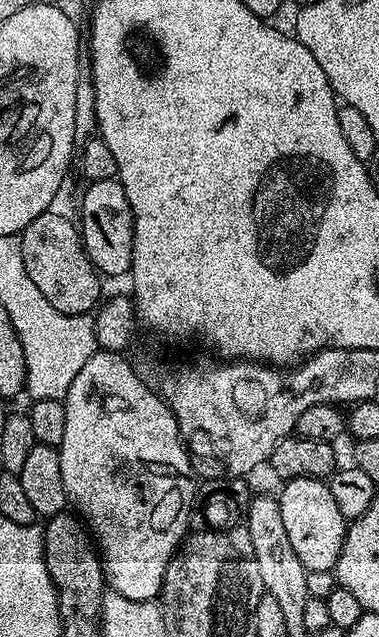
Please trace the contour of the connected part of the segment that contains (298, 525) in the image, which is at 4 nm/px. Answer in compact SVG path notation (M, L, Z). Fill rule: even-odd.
M299 477L293 481L284 481L284 490L278 493L282 507L282 524L286 526L286 536L298 554L302 567L309 574L335 570L338 555L342 555L342 543L346 532L346 522L334 495L330 495L328 481L319 477Z

